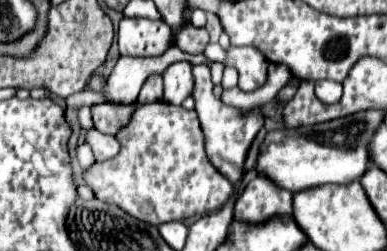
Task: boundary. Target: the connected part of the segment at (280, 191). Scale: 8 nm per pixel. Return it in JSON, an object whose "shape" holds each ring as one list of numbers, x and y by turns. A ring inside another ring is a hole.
{"shape":[[255,176,243,194,235,202,233,218,245,222,261,222,269,216,291,214,293,212,293,192,277,186,267,176]]}

